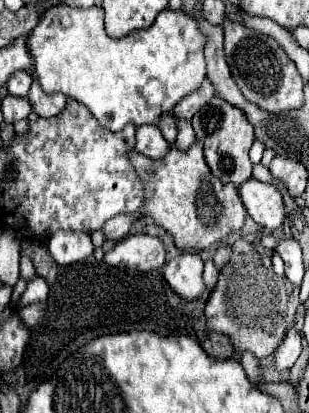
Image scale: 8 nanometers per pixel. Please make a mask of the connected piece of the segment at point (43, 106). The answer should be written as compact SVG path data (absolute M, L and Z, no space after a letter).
M38 81L32 83L32 89L28 93L28 99L30 99L30 105L32 105L32 111L38 113L40 117L44 119L52 119L56 115L60 115L60 111L66 107L66 97L62 93L56 93L56 95L48 95L40 89Z

